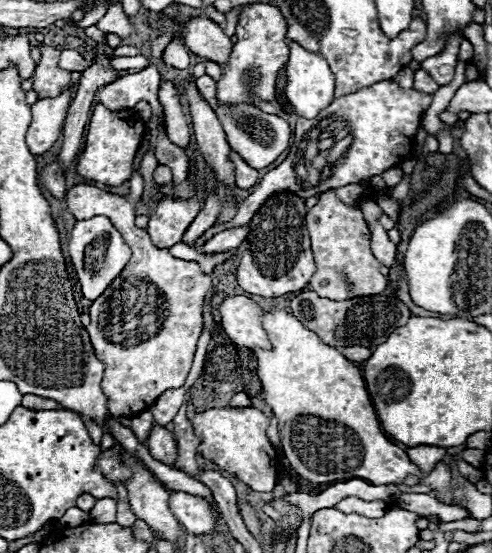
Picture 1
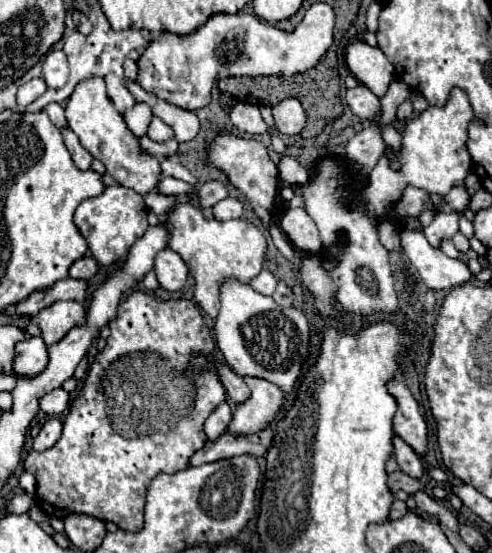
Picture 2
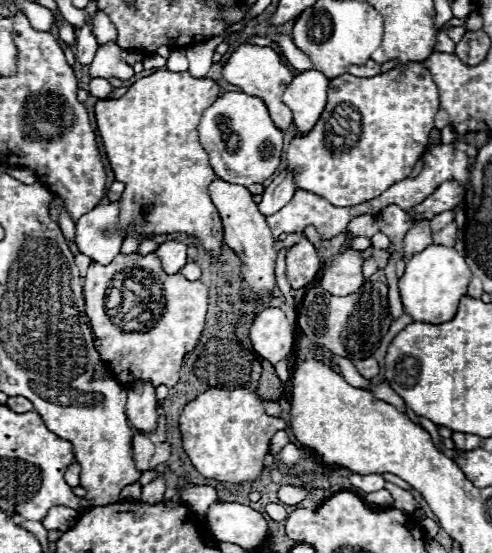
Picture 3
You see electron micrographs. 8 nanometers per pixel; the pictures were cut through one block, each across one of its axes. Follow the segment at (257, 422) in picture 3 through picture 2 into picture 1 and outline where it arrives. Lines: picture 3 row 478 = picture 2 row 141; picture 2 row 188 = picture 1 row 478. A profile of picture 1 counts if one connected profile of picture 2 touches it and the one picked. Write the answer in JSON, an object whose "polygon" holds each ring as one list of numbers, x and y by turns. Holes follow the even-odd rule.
{"polygon":[[212,408,202,414,196,414,192,418,192,424,194,432,202,438,198,452,204,458,216,462,226,472,236,474,238,480,248,484,252,490,270,492,276,486,280,458,266,436,270,420,264,412,256,408]]}

